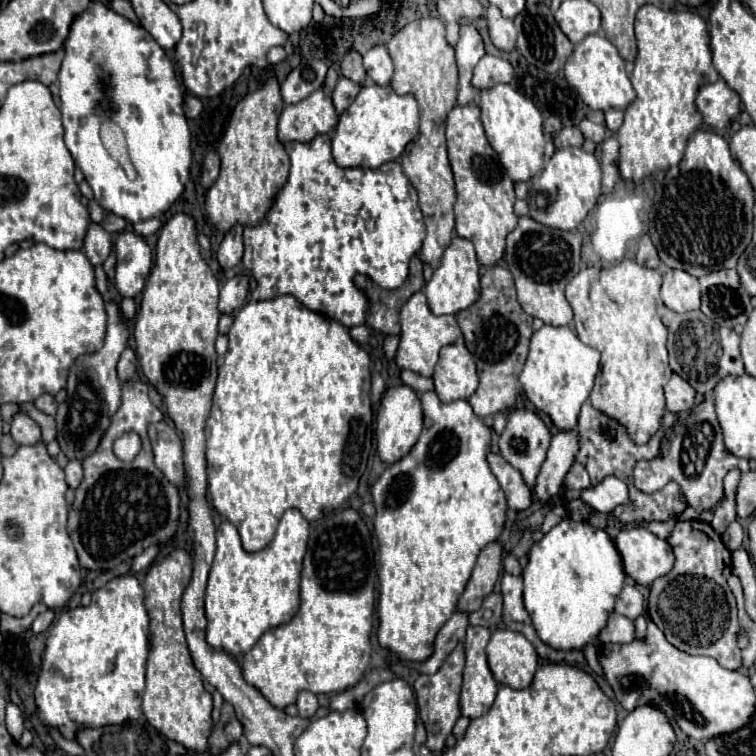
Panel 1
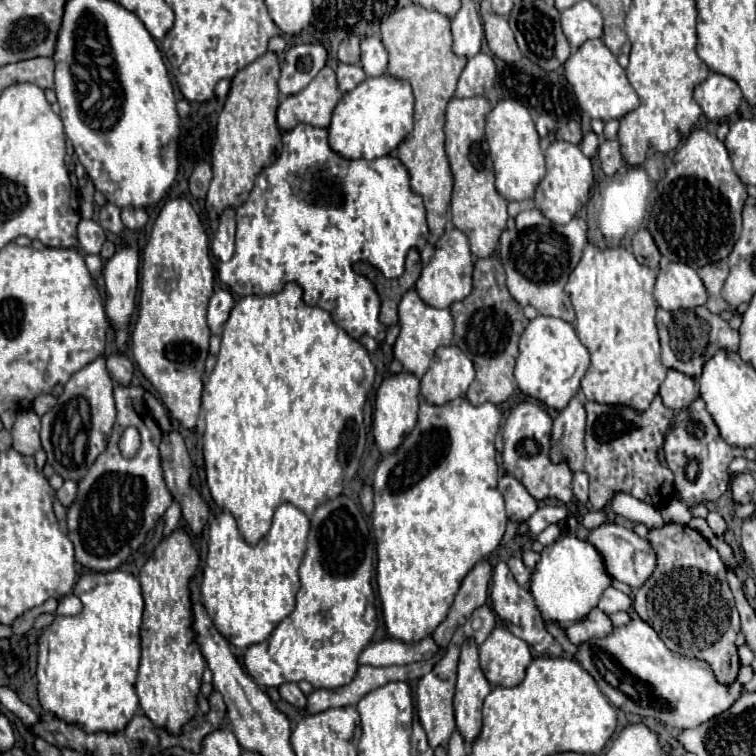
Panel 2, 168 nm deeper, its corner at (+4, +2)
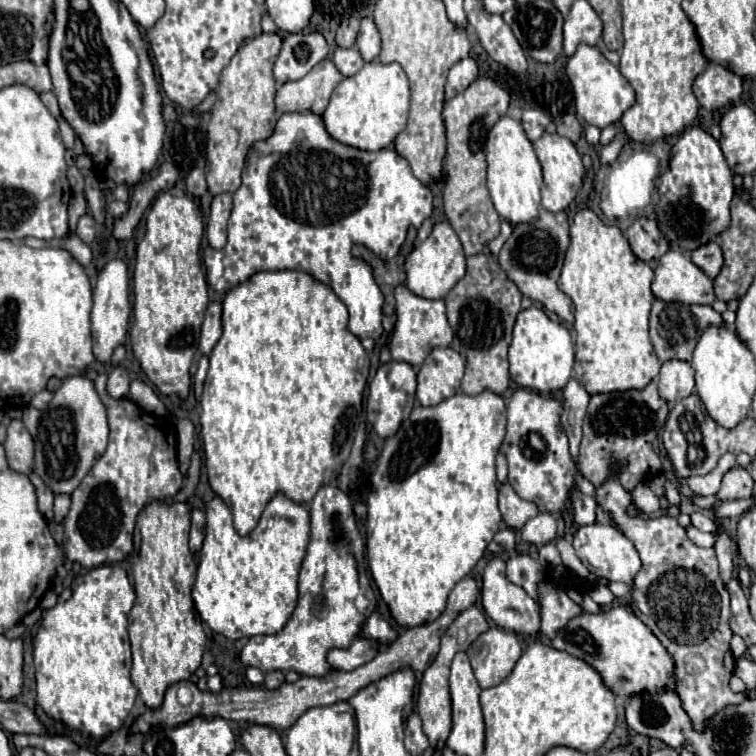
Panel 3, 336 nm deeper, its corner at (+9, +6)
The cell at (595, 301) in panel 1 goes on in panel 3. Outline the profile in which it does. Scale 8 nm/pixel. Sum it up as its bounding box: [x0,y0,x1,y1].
[560,208,662,392]

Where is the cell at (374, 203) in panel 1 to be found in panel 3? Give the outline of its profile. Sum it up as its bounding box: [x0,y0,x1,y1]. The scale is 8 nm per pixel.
[206,112,432,338]

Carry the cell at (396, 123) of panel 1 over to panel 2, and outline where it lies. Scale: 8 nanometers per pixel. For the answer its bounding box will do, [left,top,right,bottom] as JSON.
[329,74,413,160]

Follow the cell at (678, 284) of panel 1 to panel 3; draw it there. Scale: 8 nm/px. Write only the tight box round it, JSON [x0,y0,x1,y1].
[652,250,716,304]

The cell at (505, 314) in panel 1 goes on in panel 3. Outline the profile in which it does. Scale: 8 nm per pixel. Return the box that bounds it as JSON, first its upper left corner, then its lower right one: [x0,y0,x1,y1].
[446,254,522,394]

